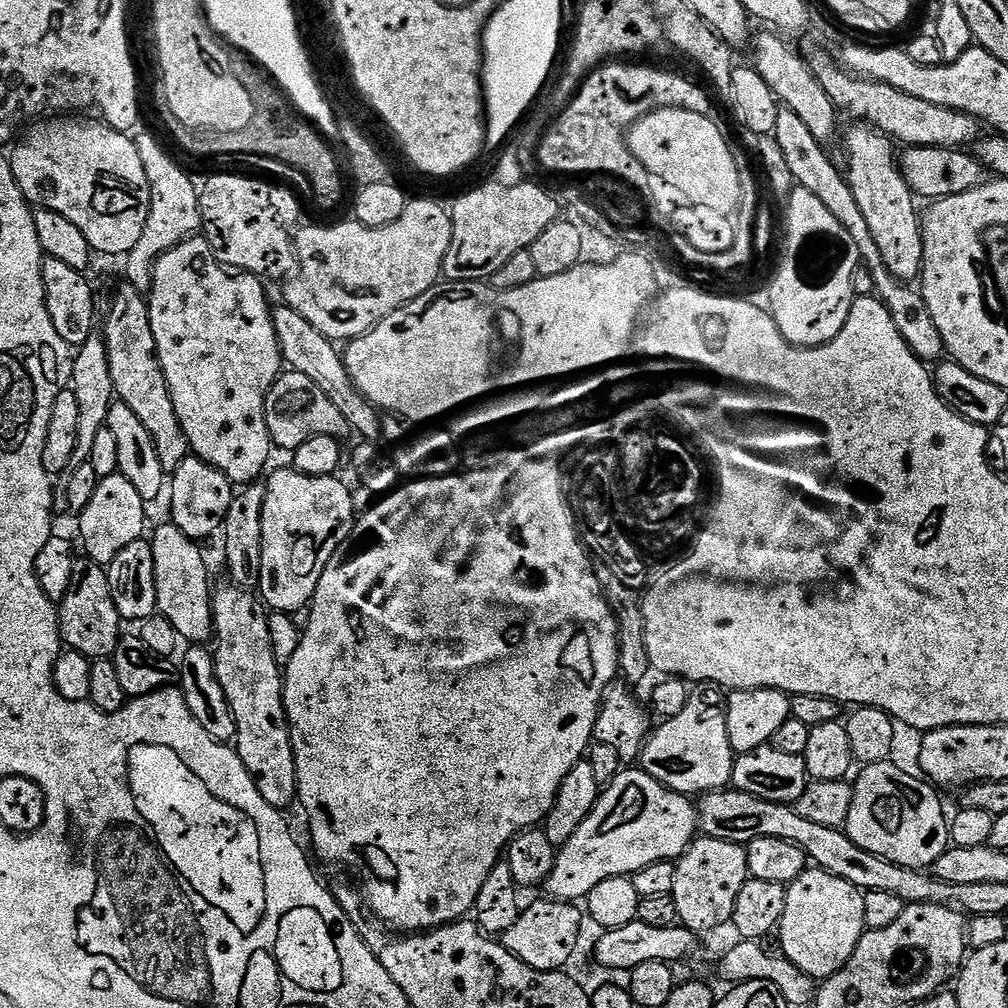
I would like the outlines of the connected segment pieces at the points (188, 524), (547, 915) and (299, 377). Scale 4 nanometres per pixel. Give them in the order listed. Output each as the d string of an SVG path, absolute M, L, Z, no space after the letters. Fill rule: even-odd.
M188 455L186 462L178 466L178 470L170 476L170 496L172 492L172 516L171 523L182 530L191 540L204 542L207 536L212 536L224 527L224 519L232 505L234 485L214 466L202 462L198 457Z
M551 898L543 899L534 901L529 908L527 905L521 911L518 922L514 922L514 926L510 926L510 930L504 932L502 943L506 950L510 950L510 954L514 954L519 960L526 962L526 966L539 972L558 972L569 967L567 964L571 962L572 955L575 954L576 947L580 944L580 927L583 926L585 917L582 912L582 917L580 917L580 912L576 909L579 907L575 903Z
M291 370L281 371L279 378L270 390L266 404L266 424L270 430L270 438L277 449L289 444L289 449L295 450L303 440L332 436L335 440L343 441L344 435L349 435L350 429L346 418L310 378L301 372Z

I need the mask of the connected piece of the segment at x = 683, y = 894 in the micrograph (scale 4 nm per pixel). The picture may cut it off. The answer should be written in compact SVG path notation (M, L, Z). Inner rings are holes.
M704 836L693 840L675 865L671 897L680 915L679 923L697 934L727 925L734 914L738 894L742 894L742 886L750 879L745 845Z

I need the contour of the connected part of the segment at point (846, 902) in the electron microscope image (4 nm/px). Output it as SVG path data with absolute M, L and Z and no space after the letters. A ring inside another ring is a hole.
M815 866L787 885L786 891L788 897L778 929L779 951L798 970L823 982L846 966L864 936L864 892Z

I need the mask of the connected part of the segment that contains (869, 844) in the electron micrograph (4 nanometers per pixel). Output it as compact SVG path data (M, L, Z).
M886 759L859 769L860 777L852 784L853 801L846 823L848 837L858 846L862 846L862 850L878 854L898 866L931 869L935 860L942 858L942 854L950 846L949 813L944 813L944 804L939 796L941 793L927 779L919 775L911 776L906 769L892 763L891 759Z

